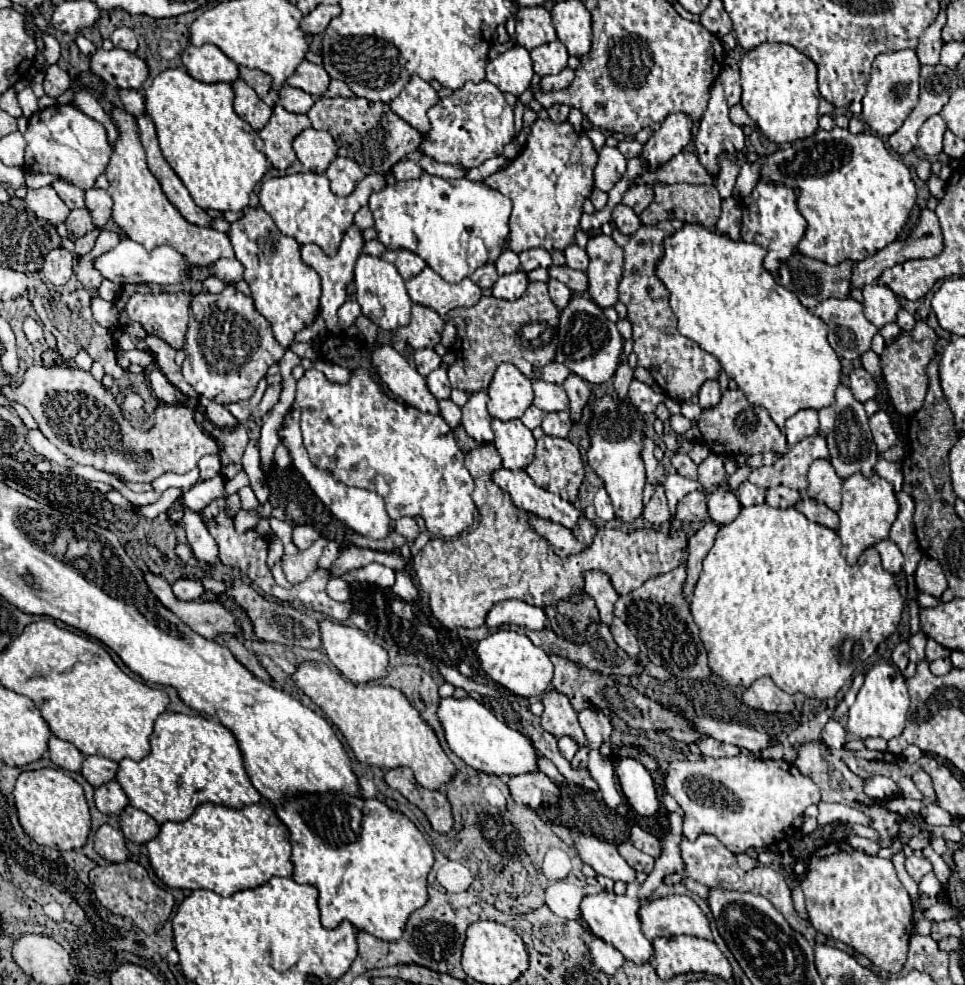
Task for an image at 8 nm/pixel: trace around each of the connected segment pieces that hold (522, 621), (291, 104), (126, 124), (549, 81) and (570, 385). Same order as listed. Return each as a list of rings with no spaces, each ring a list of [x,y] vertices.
[[[503,600],[493,604],[493,608],[487,612],[485,626],[497,628],[497,626],[509,626],[509,624],[541,630],[547,626],[547,618],[543,608],[531,606],[523,600]]]
[[[283,86],[279,90],[279,104],[289,110],[289,112],[295,112],[295,114],[307,114],[309,108],[313,106],[313,98],[311,94],[299,90],[299,88],[293,88],[293,86]]]
[[[123,110],[113,112],[115,126],[119,130],[119,140],[115,146],[115,152],[111,156],[111,162],[105,170],[105,176],[109,178],[107,192],[113,198],[113,220],[115,224],[127,232],[127,236],[141,244],[147,252],[159,246],[171,246],[175,248],[191,266],[213,266],[221,258],[233,258],[233,246],[227,238],[227,234],[217,232],[207,226],[195,226],[187,222],[181,212],[167,200],[165,192],[161,190],[159,180],[151,174],[145,150],[137,136],[137,124],[135,116]]]
[[[563,68],[559,74],[551,74],[551,76],[543,76],[541,80],[541,88],[543,90],[563,90],[573,82],[575,72],[571,68]]]
[[[569,374],[567,380],[563,382],[563,388],[567,390],[567,396],[571,400],[571,418],[573,420],[579,420],[581,410],[587,404],[591,390],[589,390],[587,382],[583,378],[579,378],[577,374]]]

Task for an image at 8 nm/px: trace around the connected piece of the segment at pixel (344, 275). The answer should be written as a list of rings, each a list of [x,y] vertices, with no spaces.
[[[351,224],[343,236],[343,242],[339,246],[339,252],[335,256],[327,256],[323,254],[323,250],[315,244],[305,244],[301,246],[301,256],[303,256],[303,262],[307,262],[307,266],[315,268],[317,274],[321,276],[321,286],[323,286],[323,294],[321,294],[321,308],[319,308],[319,316],[327,322],[327,330],[333,332],[333,334],[339,334],[341,328],[339,328],[339,318],[337,318],[337,310],[341,308],[341,304],[347,300],[347,294],[345,294],[345,288],[347,284],[355,278],[355,262],[357,262],[357,256],[361,254],[363,250],[363,230],[357,226],[357,224]]]

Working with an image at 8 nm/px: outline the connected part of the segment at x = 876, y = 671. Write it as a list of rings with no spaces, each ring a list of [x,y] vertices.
[[[877,664],[865,674],[865,684],[857,694],[855,704],[849,708],[849,722],[847,722],[849,732],[855,734],[857,738],[879,736],[879,738],[891,740],[905,730],[909,704],[911,704],[911,698],[909,698],[903,674],[891,664]]]

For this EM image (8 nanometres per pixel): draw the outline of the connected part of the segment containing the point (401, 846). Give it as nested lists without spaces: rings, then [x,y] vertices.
[[[307,794],[307,798],[295,798],[295,802],[287,802],[287,806],[279,806],[275,808],[277,816],[281,818],[281,822],[289,828],[291,832],[291,844],[293,844],[293,866],[295,866],[295,874],[293,874],[293,880],[299,882],[299,884],[311,884],[319,890],[319,910],[321,910],[321,924],[325,928],[337,928],[343,920],[351,922],[357,930],[363,930],[363,932],[369,932],[373,934],[375,938],[379,940],[385,940],[385,942],[397,942],[401,940],[403,932],[405,932],[405,926],[407,926],[407,920],[409,916],[423,908],[429,894],[427,894],[427,876],[429,876],[429,870],[433,866],[433,852],[431,852],[431,846],[427,844],[427,840],[423,838],[423,834],[417,830],[417,826],[407,818],[407,816],[401,816],[399,812],[391,810],[385,802],[381,800],[367,800],[367,798],[351,798],[349,794]]]

